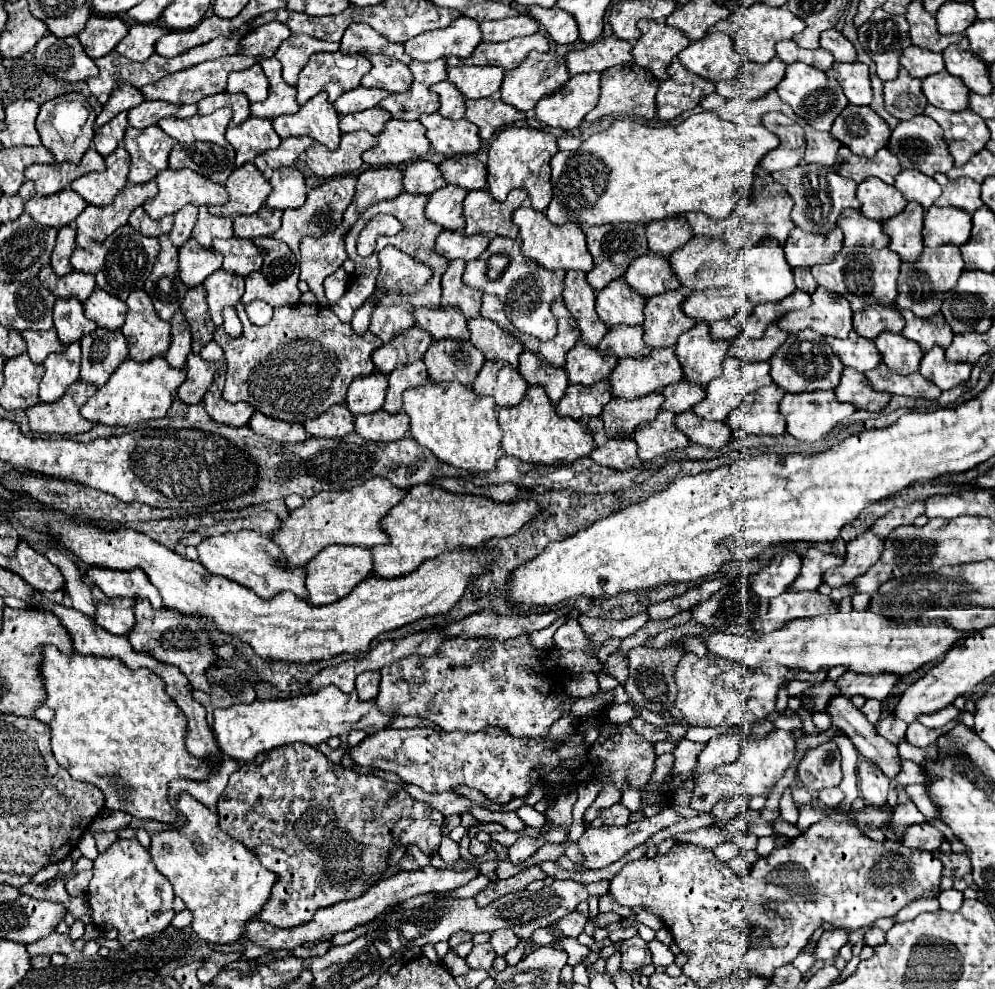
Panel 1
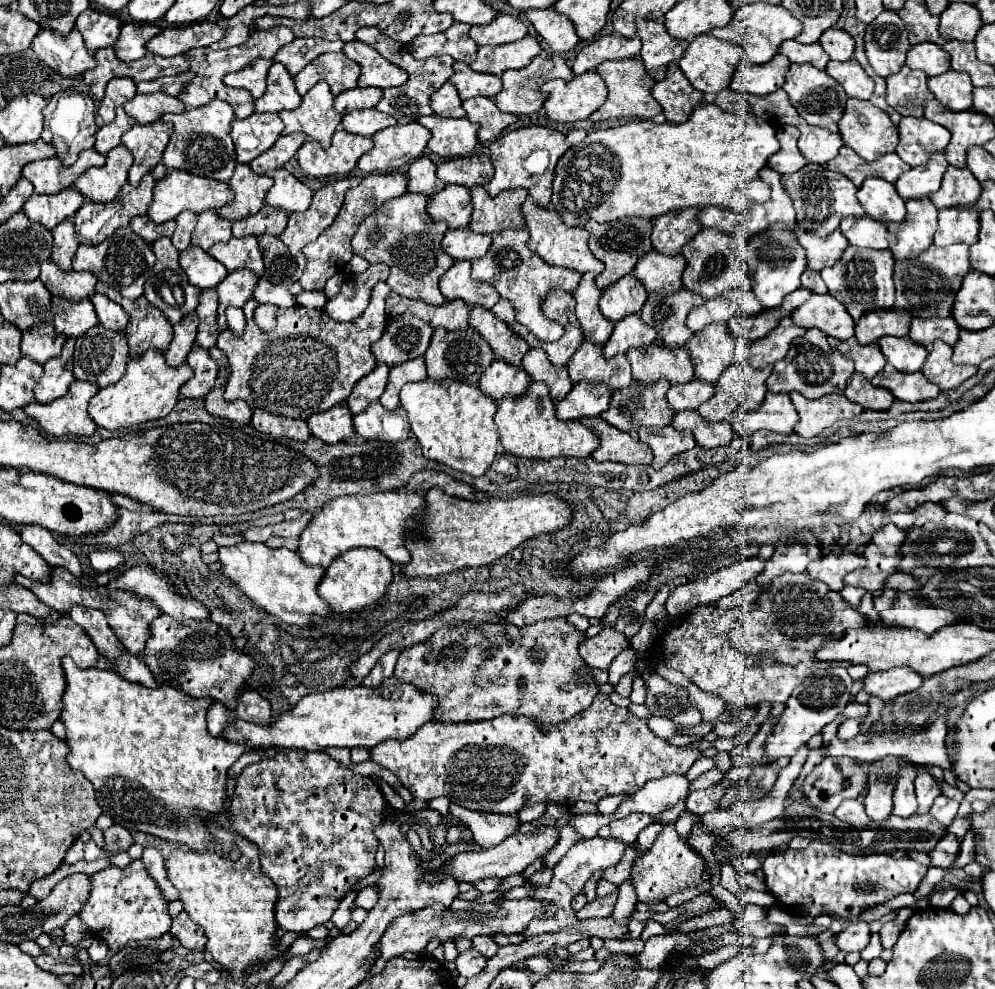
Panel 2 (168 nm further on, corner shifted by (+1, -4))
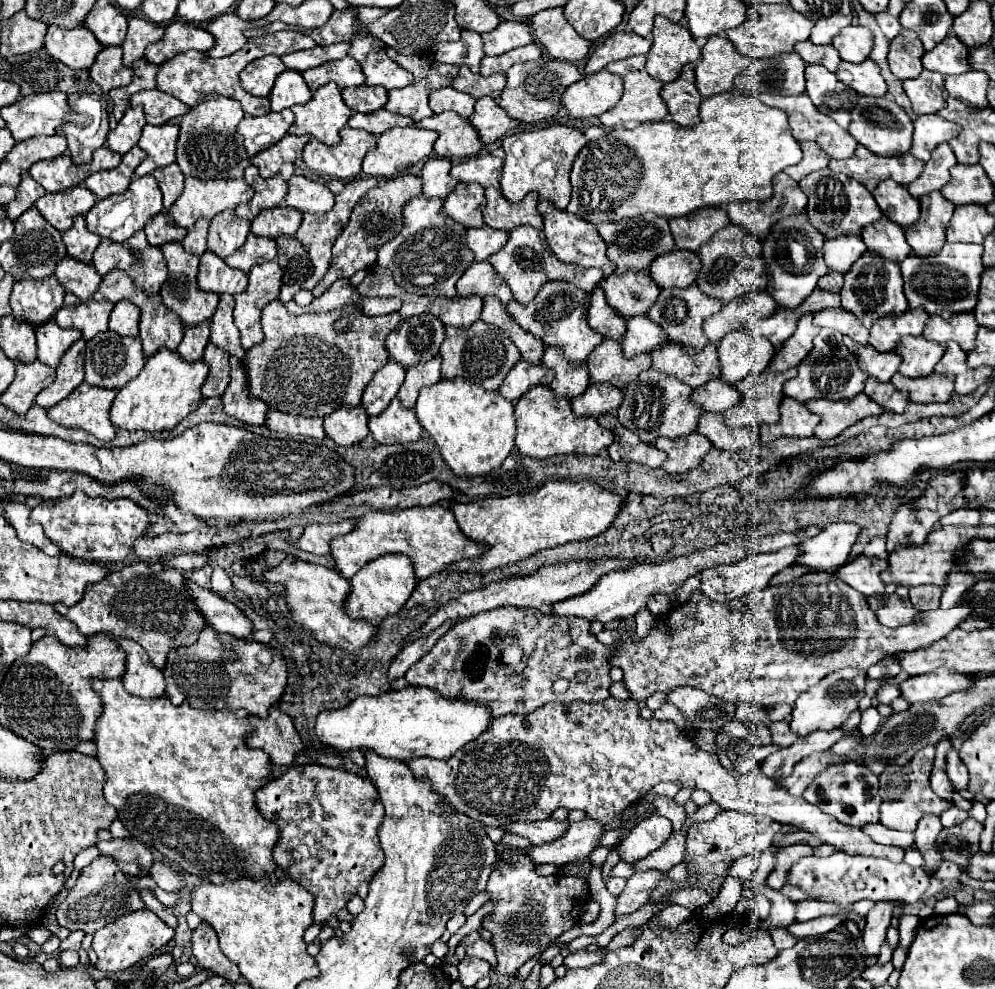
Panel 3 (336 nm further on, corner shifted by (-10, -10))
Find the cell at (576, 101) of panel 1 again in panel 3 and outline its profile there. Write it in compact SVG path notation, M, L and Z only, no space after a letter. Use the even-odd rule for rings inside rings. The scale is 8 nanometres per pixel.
M603 69L567 87L567 91L561 97L561 103L573 117L599 117L601 113L615 107L621 93L621 77Z

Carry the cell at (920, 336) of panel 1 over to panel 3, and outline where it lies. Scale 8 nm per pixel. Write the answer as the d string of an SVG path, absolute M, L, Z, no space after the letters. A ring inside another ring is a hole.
M959 313L949 319L929 317L923 337L941 345L945 345L947 341L957 341L965 351L971 351L971 347L975 347L977 329L979 325L975 323L975 315L971 313Z

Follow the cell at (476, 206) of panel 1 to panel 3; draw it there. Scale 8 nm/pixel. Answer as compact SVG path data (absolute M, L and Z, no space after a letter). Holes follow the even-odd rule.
M489 187L485 189L485 199L487 199L487 205L483 209L483 217L485 217L485 223L493 229L511 231L519 225L531 225L535 229L543 227L541 215L537 211L539 195L535 191L531 191L519 203L509 203L499 189Z

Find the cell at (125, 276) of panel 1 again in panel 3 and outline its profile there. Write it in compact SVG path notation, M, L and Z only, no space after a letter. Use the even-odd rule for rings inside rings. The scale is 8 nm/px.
M137 231L131 239L127 239L123 243L115 243L111 239L103 239L101 245L97 247L95 255L93 255L93 265L95 265L99 275L107 275L111 269L123 269L149 295L159 293L163 281L167 279L167 265L165 265L163 253L161 253L159 247L151 247L147 243L143 231Z

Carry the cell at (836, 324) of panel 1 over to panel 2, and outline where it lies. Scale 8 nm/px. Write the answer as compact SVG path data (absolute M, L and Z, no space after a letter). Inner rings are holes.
M812 295L804 305L790 313L792 321L800 327L816 327L838 341L846 341L854 335L854 319L832 295Z

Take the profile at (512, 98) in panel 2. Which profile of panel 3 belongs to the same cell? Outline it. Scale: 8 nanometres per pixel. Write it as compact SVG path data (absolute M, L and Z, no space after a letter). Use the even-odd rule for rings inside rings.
M531 61L531 63L517 63L511 67L507 73L507 87L501 93L499 105L507 111L509 117L517 121L527 121L527 123L537 123L543 119L549 119L559 113L561 105L561 95L563 91L573 85L575 81L583 79L579 69L573 63L567 61Z

